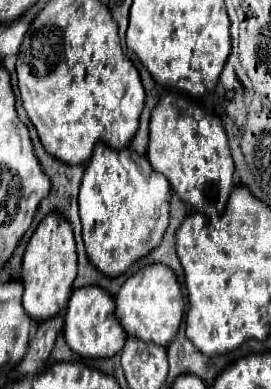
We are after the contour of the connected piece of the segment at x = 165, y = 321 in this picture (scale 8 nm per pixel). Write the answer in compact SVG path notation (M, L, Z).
M150 264L132 274L116 294L116 316L128 336L168 346L180 328L184 314L184 296L176 274L164 264Z

